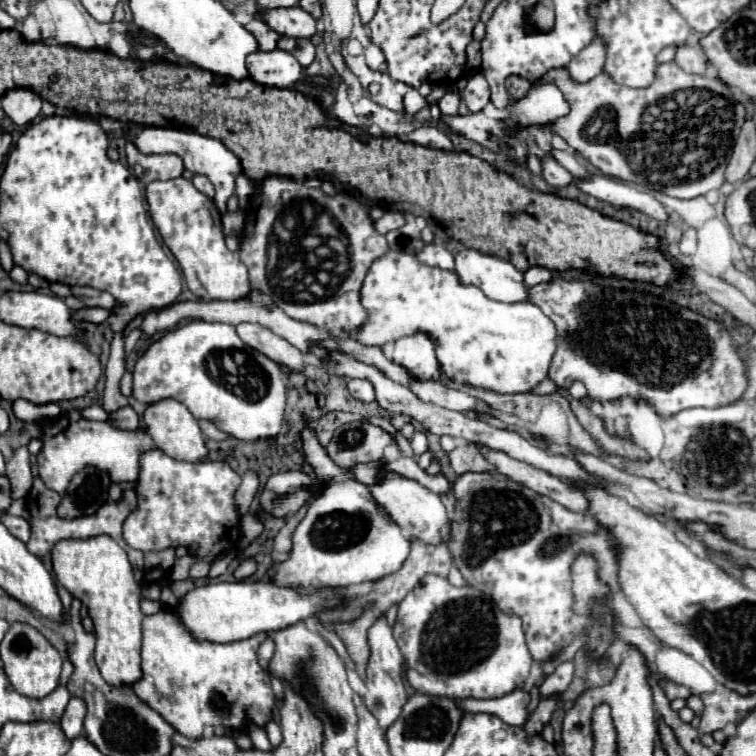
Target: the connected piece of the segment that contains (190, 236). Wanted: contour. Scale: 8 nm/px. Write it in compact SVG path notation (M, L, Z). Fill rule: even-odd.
M176 177L170 181L152 181L146 185L146 201L150 217L162 235L164 245L172 251L182 267L188 289L200 301L244 299L252 291L248 269L238 253L232 253L224 243L220 213L212 199L202 195L188 179Z

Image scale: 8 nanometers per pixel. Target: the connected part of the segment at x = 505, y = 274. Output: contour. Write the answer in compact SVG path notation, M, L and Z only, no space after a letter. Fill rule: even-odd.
M464 249L456 255L456 269L460 283L474 285L494 301L522 303L528 301L528 287L524 285L524 273L512 263L480 253L476 249Z

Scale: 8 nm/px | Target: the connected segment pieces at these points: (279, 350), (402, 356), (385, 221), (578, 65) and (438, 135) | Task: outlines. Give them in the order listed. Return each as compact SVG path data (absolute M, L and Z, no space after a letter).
M240 323L236 327L236 333L246 345L260 351L280 367L286 367L290 373L304 371L304 353L296 351L296 347L292 347L286 339L280 339L280 335L272 333L268 327L262 327L258 323Z
M422 331L398 339L392 359L422 379L430 379L434 371L440 369L440 363L436 359L436 343L432 343L432 339L428 339L428 335L424 335Z
M386 211L384 217L374 223L374 227L376 227L376 231L380 231L382 235L386 235L388 231L400 229L404 223L406 223L406 217L404 217L400 211Z
M594 39L588 47L584 47L584 51L580 51L580 55L576 55L576 59L572 59L572 63L566 65L572 81L576 83L586 83L590 79L594 79L596 75L602 73L604 69L604 45L602 39Z
M434 125L414 129L414 131L408 133L406 137L408 137L408 141L412 141L412 143L416 143L416 145L422 145L422 147L444 149L444 151L450 151L450 149L452 149L450 137L448 137L442 129L438 129L438 127L434 127Z

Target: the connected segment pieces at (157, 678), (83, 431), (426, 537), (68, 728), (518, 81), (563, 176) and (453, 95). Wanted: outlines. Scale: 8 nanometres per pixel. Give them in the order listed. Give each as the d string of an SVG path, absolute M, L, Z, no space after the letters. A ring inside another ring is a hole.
M170 609L144 615L142 679L132 685L132 691L188 739L202 737L204 725L244 729L244 717L264 727L270 721L274 693L270 677L258 665L256 649L266 637L260 633L236 643L200 641Z
M70 409L66 415L44 423L44 443L37 455L39 476L48 489L64 495L70 479L86 465L108 471L114 483L136 483L140 475L140 455L156 449L152 437L144 429L118 429L112 421L92 421L80 415L80 409Z
M384 473L382 483L372 485L370 491L372 491L374 499L388 511L388 515L400 525L400 529L404 531L404 535L408 539L416 537L424 545L440 545L440 543L448 541L452 521L446 513L444 503L432 491L428 491L422 485L418 485L416 481L410 481L402 475L396 475L396 473ZM444 531L446 531L446 535L444 535Z
M72 697L66 711L64 711L64 717L60 719L60 727L62 727L62 731L68 739L76 739L76 737L82 735L84 715L86 715L84 701L80 697Z
M516 75L508 77L506 85L508 85L508 91L510 91L512 99L520 99L520 97L522 97L522 95L528 91L528 87L530 87L530 83L528 83L526 79L522 79L522 77L516 77Z
M546 157L546 159L542 161L542 165L544 165L542 177L544 177L544 181L546 181L548 185L552 185L552 187L556 187L556 189L562 189L562 187L568 187L568 185L574 183L574 177L572 177L556 159Z
M452 85L452 91L448 91L440 101L438 101L438 107L444 115L456 115L458 113L458 105L460 105L460 95L456 91L456 87Z

